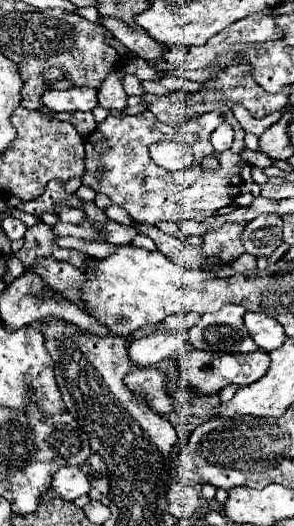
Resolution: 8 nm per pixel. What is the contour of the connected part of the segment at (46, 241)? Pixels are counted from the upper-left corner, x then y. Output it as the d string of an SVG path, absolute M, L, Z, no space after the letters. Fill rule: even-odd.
M38 223L38 225L34 225L34 227L28 227L24 239L26 239L26 243L24 243L24 247L16 253L16 257L24 263L26 269L28 269L38 257L52 257L52 259L58 259L58 261L74 265L77 269L82 269L83 262L88 257L76 249L58 247L58 245L54 243L56 235L52 233L50 225L44 225L44 223Z

